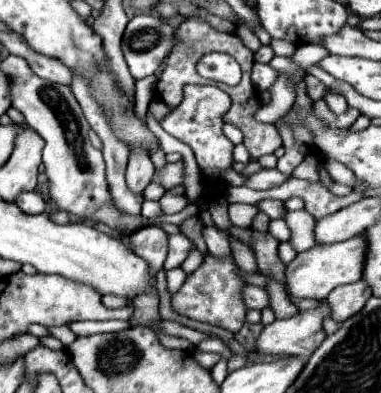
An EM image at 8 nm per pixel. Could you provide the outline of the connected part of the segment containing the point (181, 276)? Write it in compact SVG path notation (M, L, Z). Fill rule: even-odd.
M177 267L177 269L169 271L167 275L171 275L171 285L169 285L169 293L173 295L173 293L177 293L177 291L179 291L179 287L181 287L181 285L183 285L183 281L187 279L187 275L183 273L183 269L181 269L181 267Z

